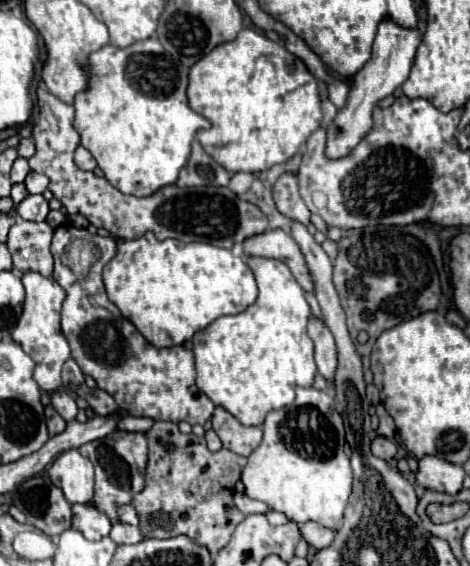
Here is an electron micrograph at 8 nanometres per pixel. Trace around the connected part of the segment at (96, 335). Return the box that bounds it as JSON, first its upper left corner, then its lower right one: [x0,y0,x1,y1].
[51,226,215,424]

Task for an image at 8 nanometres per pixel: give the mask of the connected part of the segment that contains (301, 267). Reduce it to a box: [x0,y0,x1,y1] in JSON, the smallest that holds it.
[245,228,315,292]

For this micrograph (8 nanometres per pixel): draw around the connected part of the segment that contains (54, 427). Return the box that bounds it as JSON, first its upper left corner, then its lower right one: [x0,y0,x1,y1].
[45,406,65,436]

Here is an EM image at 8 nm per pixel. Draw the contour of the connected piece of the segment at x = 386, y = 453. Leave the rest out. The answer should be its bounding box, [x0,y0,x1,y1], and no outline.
[371,436,397,460]

